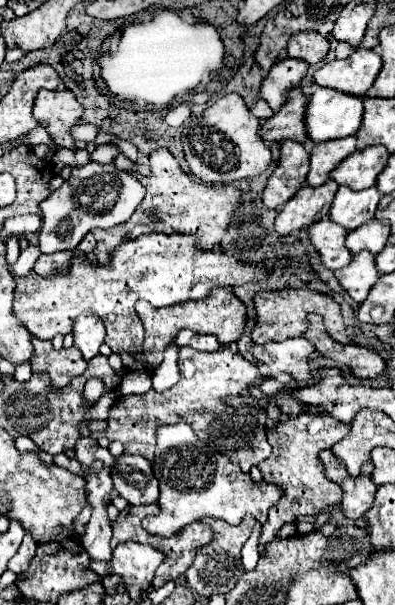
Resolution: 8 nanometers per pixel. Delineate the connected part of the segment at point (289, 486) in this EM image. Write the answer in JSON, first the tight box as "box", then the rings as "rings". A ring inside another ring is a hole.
{"box":[257,414,351,556],"rings":[[[303,414],[287,418],[285,422],[281,422],[277,426],[277,434],[283,444],[281,450],[287,454],[271,454],[267,460],[263,460],[257,466],[261,470],[265,482],[277,484],[283,490],[281,500],[269,510],[269,522],[263,526],[263,532],[259,536],[259,554],[261,556],[263,556],[267,542],[271,542],[271,538],[277,536],[279,528],[285,522],[295,522],[297,518],[307,518],[307,516],[315,518],[321,510],[325,510],[329,506],[337,506],[343,500],[341,486],[325,478],[323,462],[319,462],[319,452],[335,446],[335,442],[339,442],[347,434],[349,428],[351,428],[351,424],[339,422],[337,418],[331,418],[331,416],[313,416],[313,418],[307,416],[305,418]]]}

